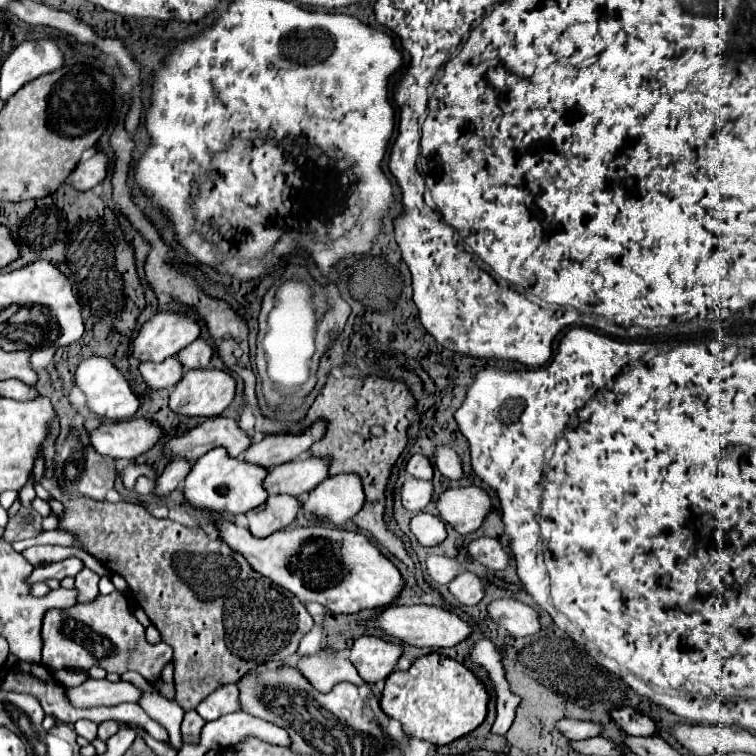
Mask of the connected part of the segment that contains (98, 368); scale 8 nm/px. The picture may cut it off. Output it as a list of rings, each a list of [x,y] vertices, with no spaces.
[[[92,356],[88,360],[84,360],[78,366],[76,378],[74,378],[76,386],[86,394],[88,398],[88,408],[92,412],[96,412],[100,418],[106,420],[128,420],[136,414],[136,410],[140,408],[140,398],[138,394],[132,390],[130,382],[126,380],[126,376],[122,374],[120,368],[114,366],[114,362],[110,358],[102,358],[102,356]]]

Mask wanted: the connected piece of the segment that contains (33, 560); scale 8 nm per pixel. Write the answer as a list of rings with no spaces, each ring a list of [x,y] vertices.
[[[32,546],[22,552],[22,556],[32,564],[40,566],[44,562],[58,562],[68,556],[78,556],[82,550],[76,548],[64,548],[64,546]]]

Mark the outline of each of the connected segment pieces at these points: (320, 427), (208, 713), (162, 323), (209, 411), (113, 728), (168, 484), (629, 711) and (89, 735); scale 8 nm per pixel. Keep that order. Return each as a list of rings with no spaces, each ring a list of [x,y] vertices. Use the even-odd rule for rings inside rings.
[[[316,420],[300,434],[268,434],[264,440],[252,444],[252,448],[246,450],[244,460],[250,460],[252,464],[262,464],[264,468],[272,468],[290,460],[300,458],[300,454],[306,454],[314,442],[322,438],[326,430],[326,420]]]
[[[226,684],[206,696],[197,706],[196,711],[206,722],[212,722],[224,714],[232,714],[240,710],[240,700],[238,700],[238,686],[236,684]]]
[[[156,312],[134,340],[134,356],[138,360],[162,362],[178,354],[200,336],[200,324],[190,314]]]
[[[194,368],[170,394],[170,408],[186,416],[218,416],[236,396],[236,380],[226,370]]]
[[[114,720],[104,721],[98,725],[97,738],[106,741],[110,736],[113,736],[119,728],[119,723]]]
[[[186,458],[170,460],[166,464],[162,476],[158,476],[158,480],[156,480],[156,494],[158,496],[166,496],[174,488],[178,488],[184,482],[184,478],[188,476],[188,472],[190,472],[192,466],[194,466],[194,462],[190,462]]]
[[[618,708],[610,716],[630,736],[656,736],[658,734],[658,724],[636,708]]]
[[[80,720],[80,722],[74,724],[74,728],[76,728],[76,732],[78,732],[80,736],[84,736],[88,742],[92,742],[92,740],[96,738],[96,724],[94,724],[94,722]]]

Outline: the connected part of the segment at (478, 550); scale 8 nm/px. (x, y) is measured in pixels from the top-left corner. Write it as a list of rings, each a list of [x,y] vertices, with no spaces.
[[[488,536],[470,542],[468,552],[476,562],[480,562],[480,564],[492,568],[492,570],[504,570],[510,564],[510,558],[512,558],[504,550],[504,546],[500,544],[498,538],[488,538]]]

